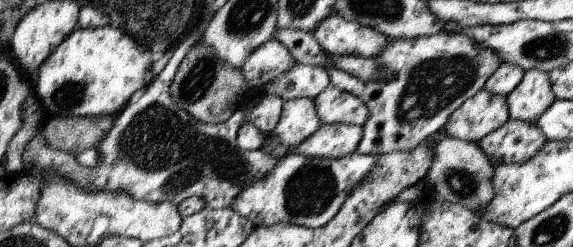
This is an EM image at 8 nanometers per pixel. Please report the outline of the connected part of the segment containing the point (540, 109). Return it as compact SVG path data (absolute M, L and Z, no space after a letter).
M527 70L520 84L506 97L509 117L535 124L556 100L550 76L542 70Z

